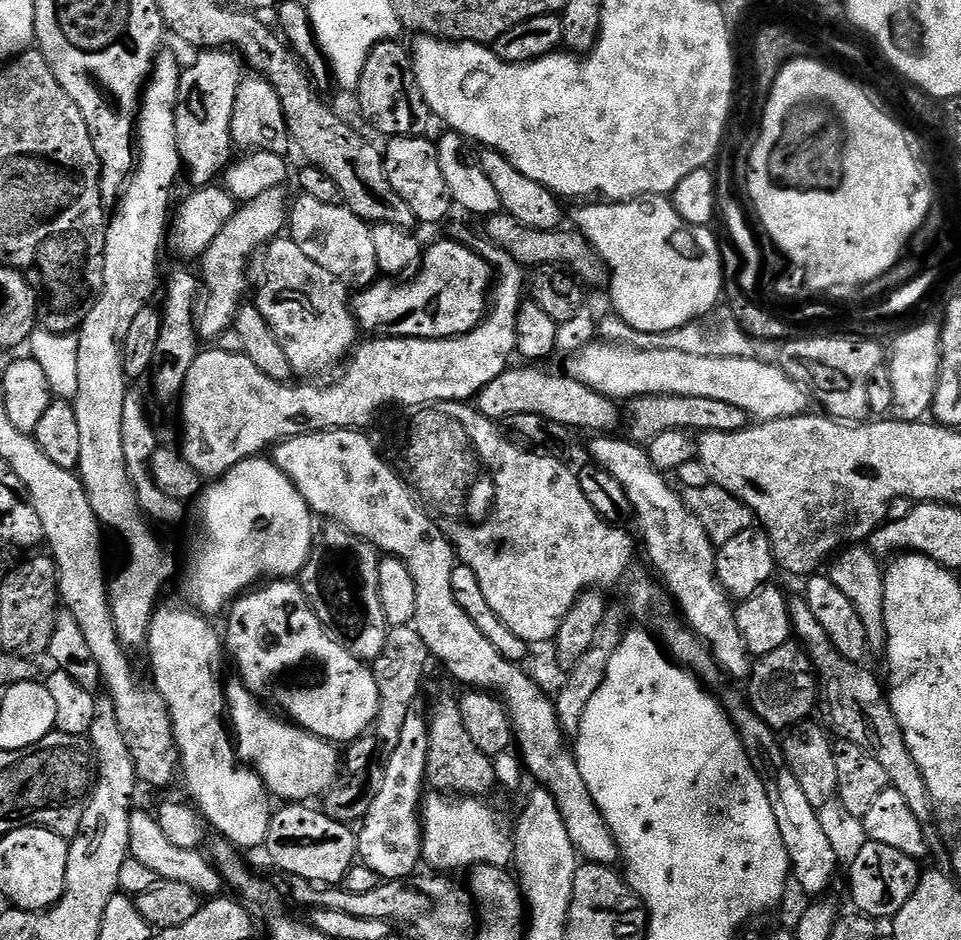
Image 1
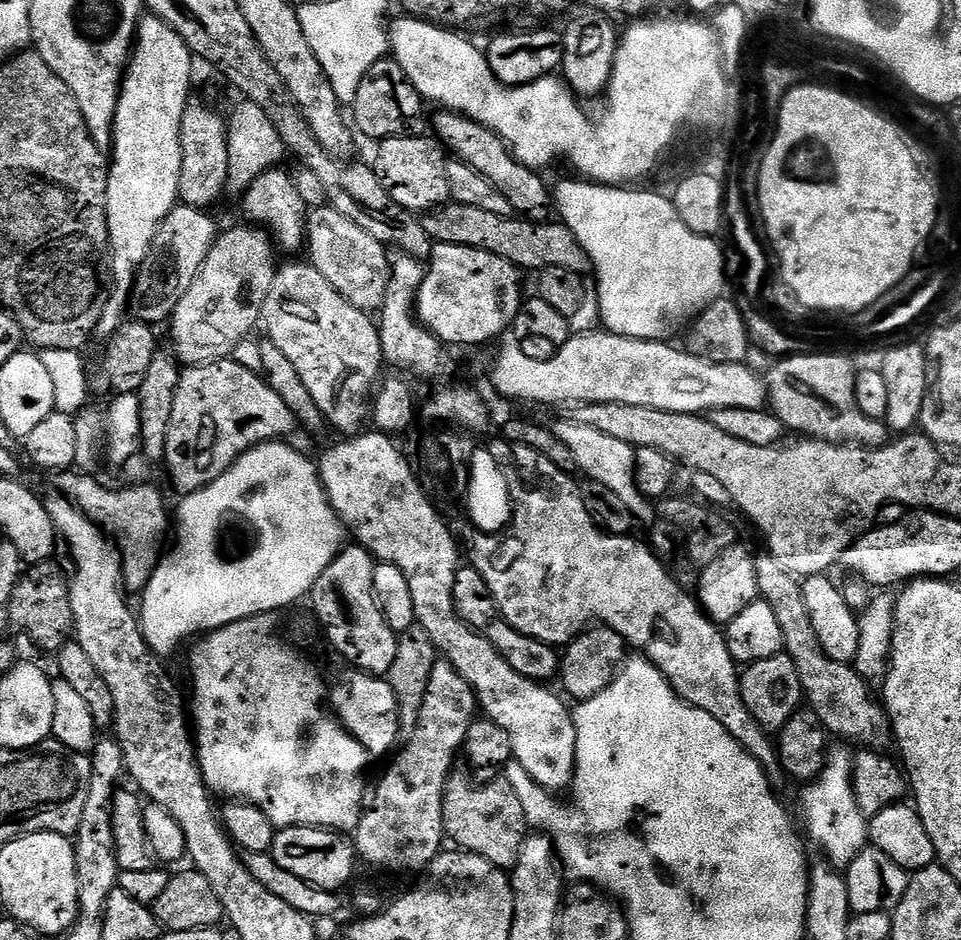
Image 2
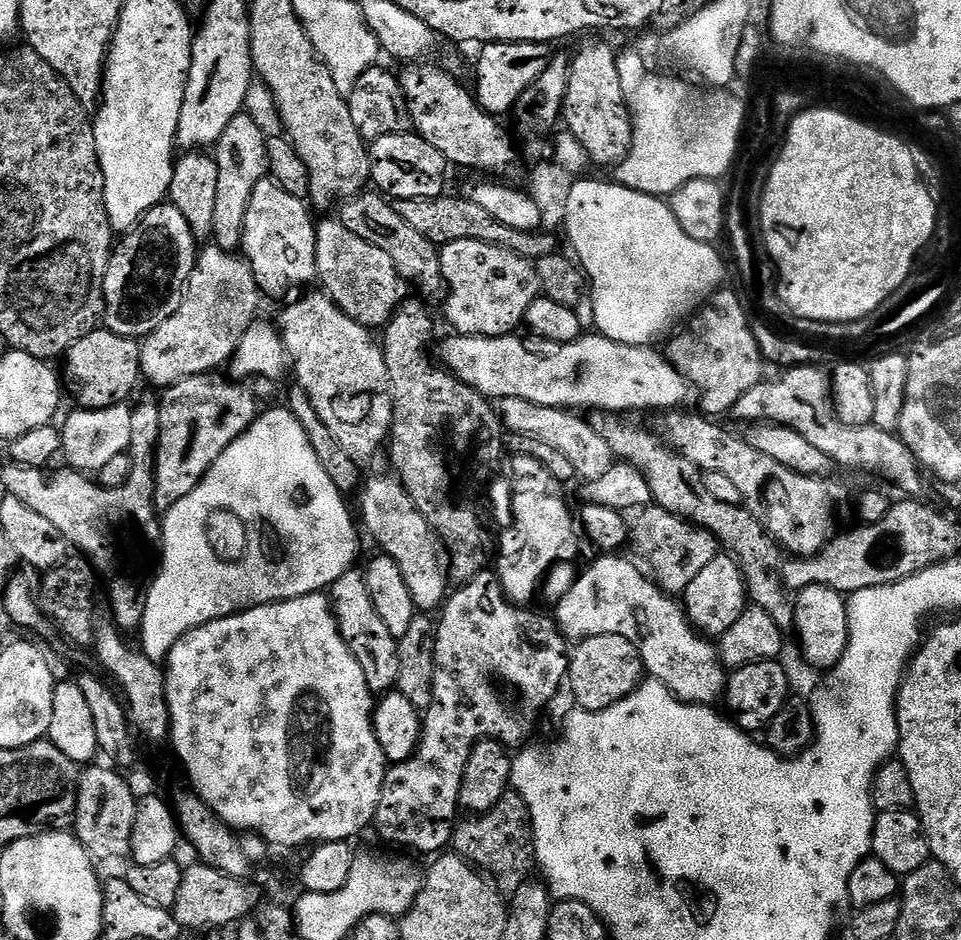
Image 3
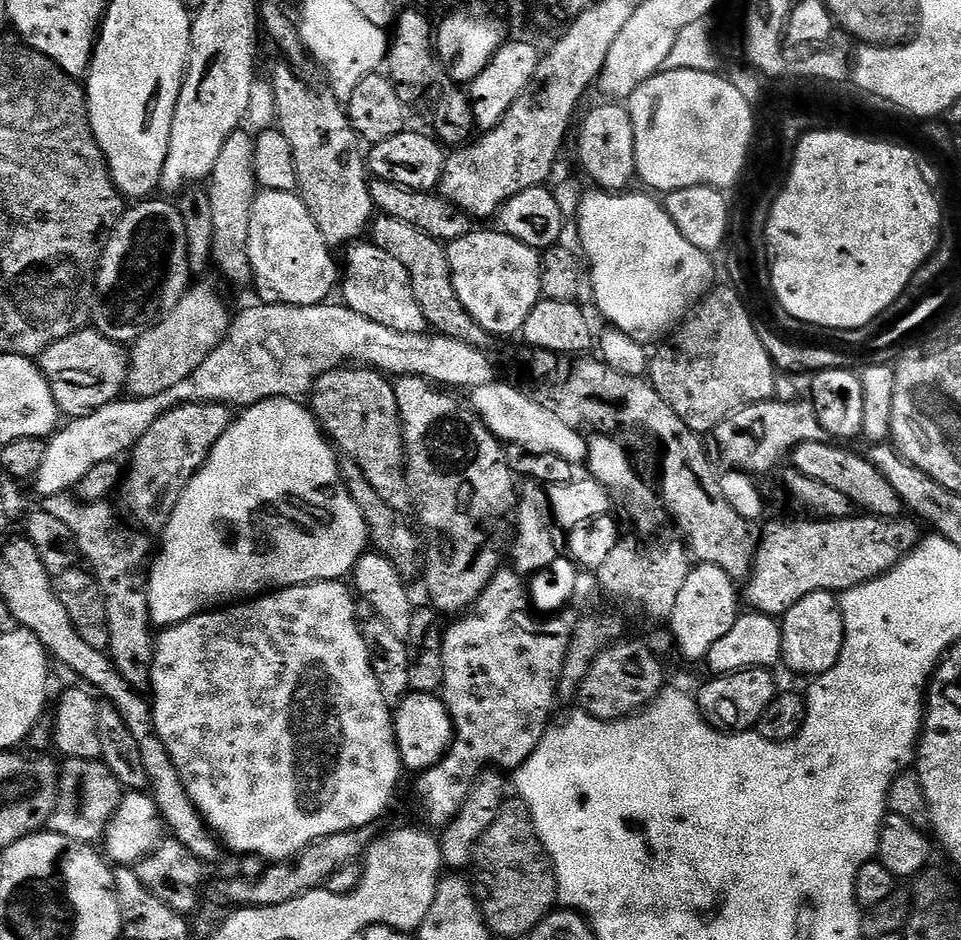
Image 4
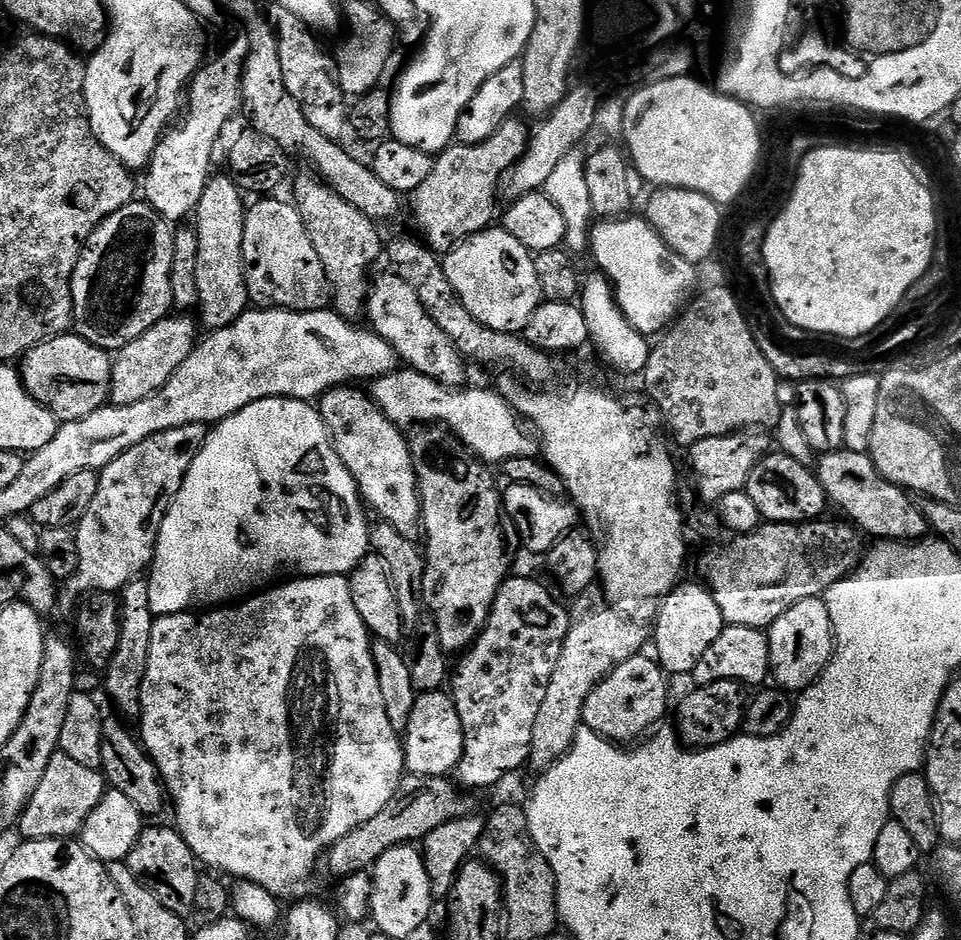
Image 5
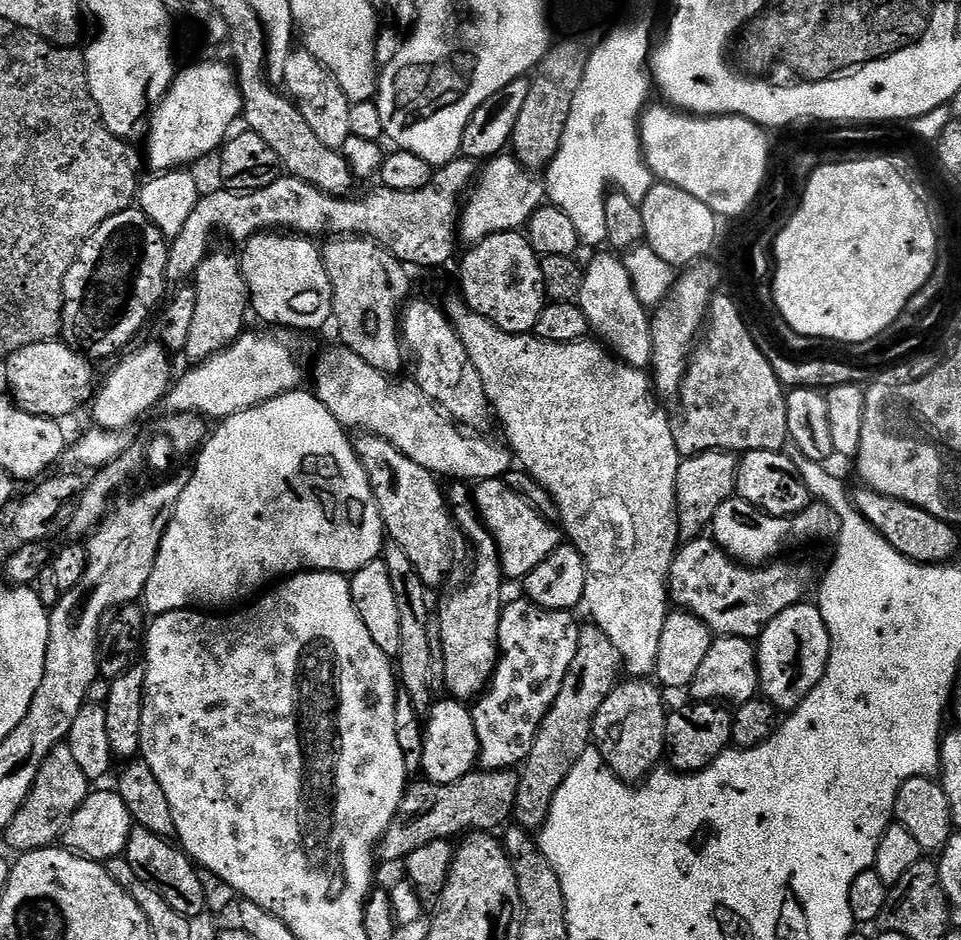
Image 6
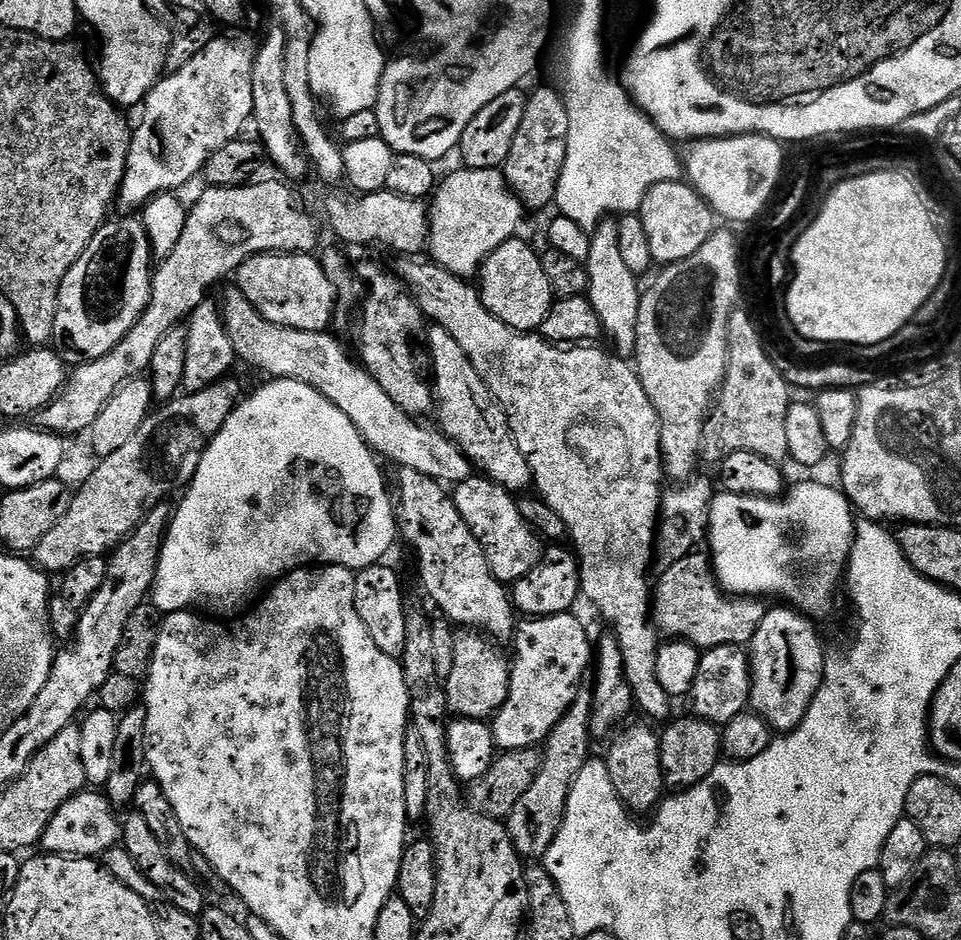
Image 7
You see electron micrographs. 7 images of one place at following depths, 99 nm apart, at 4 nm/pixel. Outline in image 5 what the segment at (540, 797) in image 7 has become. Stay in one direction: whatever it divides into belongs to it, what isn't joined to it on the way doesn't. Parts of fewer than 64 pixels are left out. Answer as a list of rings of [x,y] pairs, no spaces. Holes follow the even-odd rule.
[[[593,586],[582,590],[568,608],[568,633],[562,646],[562,654],[558,658],[558,666],[554,666],[554,675],[550,678],[550,686],[546,686],[546,698],[542,707],[538,710],[538,719],[534,722],[534,738],[532,739],[531,767],[547,770],[557,764],[561,758],[572,751],[572,743],[576,737],[576,731],[582,727],[584,718],[584,703],[586,698],[605,680],[622,662],[641,655],[645,651],[644,643],[649,643],[650,632],[640,624],[635,624],[635,619],[621,614],[609,604],[599,587]]]

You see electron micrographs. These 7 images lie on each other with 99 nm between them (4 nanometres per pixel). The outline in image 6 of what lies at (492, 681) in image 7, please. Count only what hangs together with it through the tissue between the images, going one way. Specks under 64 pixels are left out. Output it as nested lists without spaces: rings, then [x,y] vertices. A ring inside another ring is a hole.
[[[456,482],[447,489],[449,505],[454,509],[454,519],[464,533],[470,548],[476,551],[476,565],[465,584],[460,584],[440,604],[440,645],[444,659],[443,687],[448,687],[447,695],[453,700],[472,702],[483,693],[492,681],[492,671],[500,661],[498,626],[502,611],[500,591],[506,585],[506,577],[500,570],[500,548],[488,530],[488,525],[480,519],[470,500],[467,483]]]

